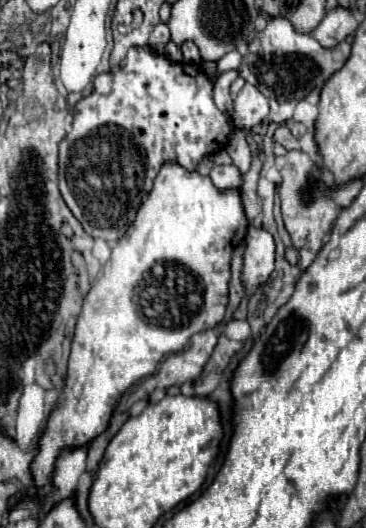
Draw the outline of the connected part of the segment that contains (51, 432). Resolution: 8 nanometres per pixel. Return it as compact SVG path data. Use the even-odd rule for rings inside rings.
M165 162L161 166L153 190L137 210L135 222L113 246L111 258L85 296L71 342L69 368L63 388L65 400L59 402L55 412L49 416L47 430L39 440L39 454L31 464L37 488L49 484L55 462L63 450L85 446L107 428L121 394L141 378L151 376L165 354L183 350L193 334L213 328L223 320L227 306L227 282L231 276L229 260L245 234L247 218L237 188L219 190L209 176L201 176L195 170L189 172L177 162Z

